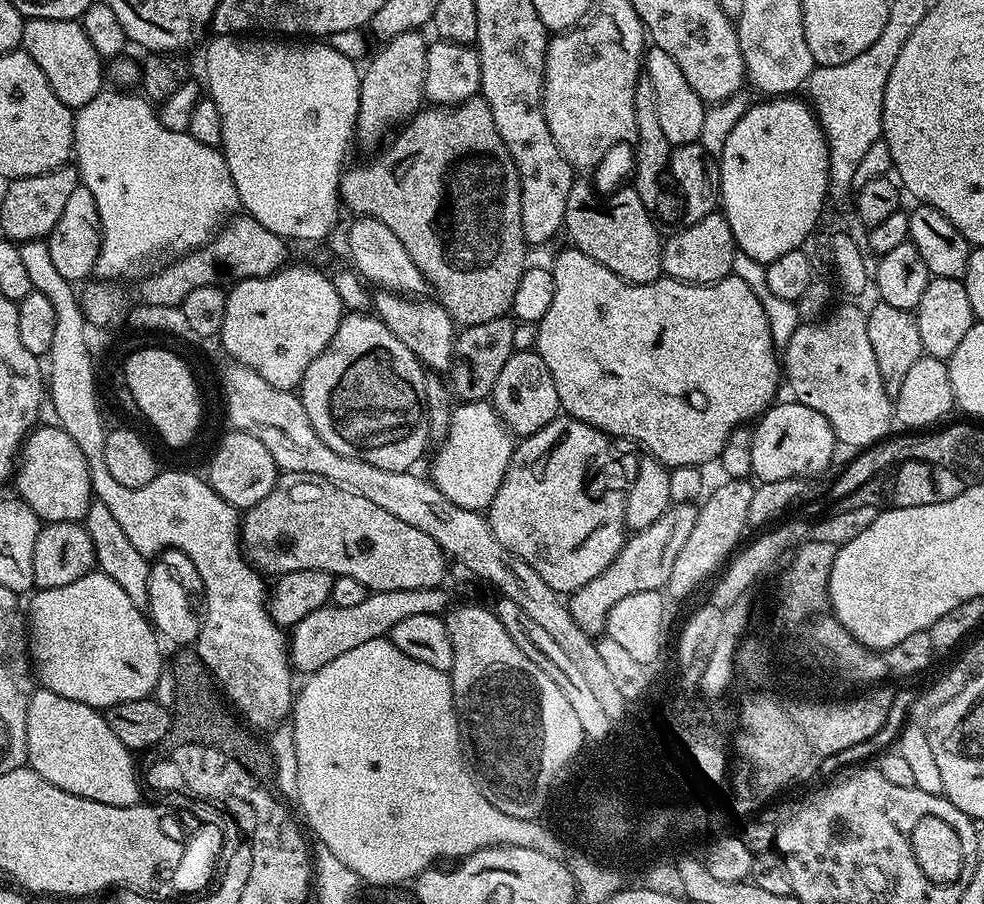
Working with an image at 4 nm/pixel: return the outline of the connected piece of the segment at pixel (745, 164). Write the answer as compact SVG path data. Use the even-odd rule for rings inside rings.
M764 98L761 104L753 103L747 111L738 118L738 126L730 130L730 138L726 138L726 146L718 153L718 167L720 170L720 203L726 222L730 222L730 230L736 239L736 246L739 251L744 252L750 258L757 260L759 264L768 265L776 258L781 258L782 254L799 249L804 243L803 240L813 235L817 231L816 223L820 220L820 215L824 212L824 204L829 199L828 194L828 146L827 138L820 128L815 111L807 103L796 100L800 98Z

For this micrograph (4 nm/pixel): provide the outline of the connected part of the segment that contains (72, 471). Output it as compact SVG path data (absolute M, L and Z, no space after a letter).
M52 426L33 428L24 440L14 473L15 495L24 500L44 524L83 521L94 499L92 472L82 450L78 450L78 442L74 442L64 428L48 427Z

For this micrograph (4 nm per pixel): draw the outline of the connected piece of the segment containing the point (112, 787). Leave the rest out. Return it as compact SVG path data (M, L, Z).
M37 687L26 710L26 742L27 763L58 790L106 802L106 806L132 807L141 803L133 753L118 742L97 709L62 698L62 694L54 694L46 687Z

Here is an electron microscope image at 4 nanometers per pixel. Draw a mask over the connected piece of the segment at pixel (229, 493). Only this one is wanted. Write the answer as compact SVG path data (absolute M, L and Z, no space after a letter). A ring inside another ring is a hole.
M228 430L220 440L212 461L208 464L206 479L209 486L217 492L226 502L230 502L237 510L247 510L254 507L270 490L274 490L278 479L278 469L274 458L270 458L270 450L245 432Z

